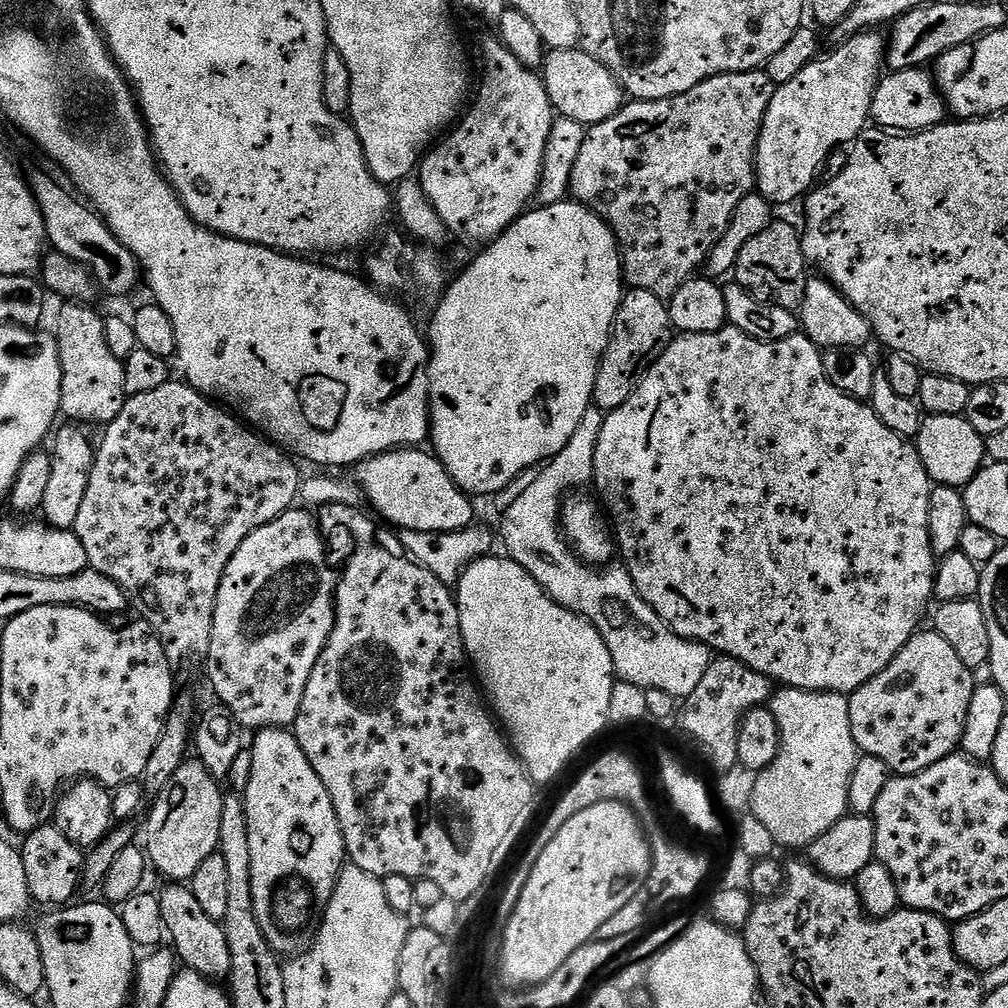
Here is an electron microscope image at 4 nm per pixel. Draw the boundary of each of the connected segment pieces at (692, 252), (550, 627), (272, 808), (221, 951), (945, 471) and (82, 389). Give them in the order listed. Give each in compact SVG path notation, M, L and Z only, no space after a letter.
M764 70L723 72L674 98L632 100L606 122L585 131L568 191L575 203L585 204L601 216L616 236L622 276L629 289L641 288L670 298L699 268L701 271L718 238L726 234L742 198L755 189L756 143L776 89Z
M496 555L483 556L481 560L475 560L465 572L460 573L460 581L454 586L456 609L458 610L460 629L464 639L464 650L475 675L478 677L479 687L482 689L495 719L502 725L503 731L512 745L512 751L515 752L516 757L520 759L520 763L528 771L528 776L532 779L533 785L541 786L540 784L550 783L575 758L576 752L582 751L603 728L607 729L609 727L610 690L614 683L616 671L612 665L610 650L606 650L606 642L602 642L602 634L598 634L596 627L585 616L579 616L577 612L572 612L569 608L563 608L560 604L555 604L544 593L542 586L538 586L538 582L534 582L530 573L522 566L518 566L518 562L505 558L503 555L500 555L501 557Z
M261 728L250 740L252 761L250 762L250 782L242 794L244 809L246 810L246 822L250 834L250 894L254 898L254 918L258 918L258 926L266 938L266 942L272 951L284 958L291 958L311 948L316 932L324 919L324 911L334 894L334 886L340 877L340 870L346 863L344 839L342 830L338 826L338 814L334 814L334 802L330 802L330 794L326 794L326 786L322 786L322 778L314 774L314 766L306 758L302 746L298 746L295 735L286 728Z
M172 882L164 887L168 888L159 889L158 892L162 906L162 922L170 944L172 940L171 947L179 963L187 971L202 974L207 980L223 981L230 974L230 946L226 942L221 921L204 913L198 898L194 898L191 887L180 882Z
M925 415L918 434L914 437L922 466L926 466L933 485L964 489L979 474L986 463L984 437L970 426L968 417Z
M68 302L63 305L64 309L56 316L56 328L54 335L60 365L62 366L62 394L60 395L60 416L68 419L68 422L79 422L84 424L100 424L106 426L118 418L126 399L126 374L124 373L124 362L114 358L110 354L110 346L106 346L106 330L104 329L105 317L84 302Z

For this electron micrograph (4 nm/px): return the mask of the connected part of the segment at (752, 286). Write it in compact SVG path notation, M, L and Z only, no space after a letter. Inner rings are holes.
M774 222L766 226L762 234L755 235L750 238L750 242L746 242L746 246L742 246L742 254L738 254L734 269L735 283L754 298L758 298L758 302L770 302L774 306L782 306L786 310L796 312L809 279L804 273L806 261L800 238L801 233L797 225L795 228L792 224Z

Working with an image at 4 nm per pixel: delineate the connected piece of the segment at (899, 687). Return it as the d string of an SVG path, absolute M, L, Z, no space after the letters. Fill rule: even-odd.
M934 630L917 631L902 650L870 682L848 696L850 730L863 755L882 758L889 773L918 774L960 748L970 698L976 689L972 669L962 666L958 653Z

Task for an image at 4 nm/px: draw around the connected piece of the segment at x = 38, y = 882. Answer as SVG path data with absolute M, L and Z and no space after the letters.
M52 822L44 824L40 828L35 828L33 832L27 833L23 840L24 844L22 843L20 848L20 857L26 866L26 886L28 887L29 897L35 903L37 900L40 904L48 904L44 906L64 906L75 901L77 899L76 891L81 891L84 875L85 853L81 848L74 846L74 842L70 842L70 838L66 838L66 834L62 834L62 830L58 830L55 823Z

